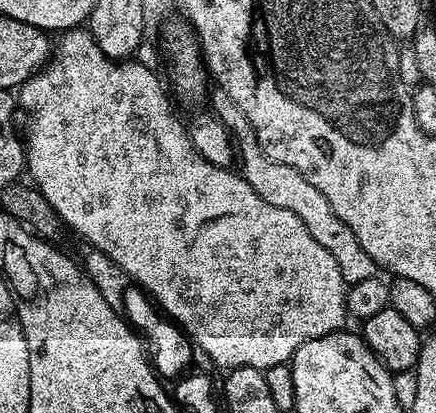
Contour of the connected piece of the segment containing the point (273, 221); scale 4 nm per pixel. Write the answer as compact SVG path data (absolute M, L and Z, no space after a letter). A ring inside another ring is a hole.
M80 26L80 27L77 27L77 28L72 28L72 29L70 29L70 30L67 30L67 31L64 31L64 32L63 32L63 33L62 33L62 35L60 35L60 36L59 36L59 37L58 37L58 40L57 40L57 43L56 43L56 44L55 44L55 45L54 45L54 48L53 48L53 51L52 51L52 53L51 53L51 58L50 58L50 60L48 60L48 61L47 61L47 63L46 63L46 64L44 64L44 65L43 65L43 69L41 69L41 70L40 70L40 71L39 71L39 72L38 72L38 74L37 74L37 75L36 75L36 76L30 76L30 78L29 78L29 79L27 79L27 80L26 80L26 81L25 81L25 82L24 82L24 84L21 84L21 85L19 85L19 87L18 87L18 89L17 89L17 104L18 104L18 107L19 107L19 108L20 108L20 109L22 109L22 111L23 111L23 108L24 108L24 110L25 110L25 111L27 111L27 116L28 116L28 118L29 118L29 119L31 119L31 129L29 129L29 130L28 130L28 132L27 132L27 136L26 136L26 132L25 132L25 168L26 168L26 171L27 171L27 172L28 172L28 173L29 173L29 176L30 176L30 172L31 172L31 176L32 176L32 178L31 178L31 177L30 177L30 179L31 179L31 180L32 180L32 181L33 181L33 184L34 184L34 187L36 187L36 188L38 188L38 190L39 190L39 192L40 192L40 194L42 194L42 196L43 196L43 197L45 197L45 199L46 199L46 200L47 200L47 201L48 201L48 202L49 202L49 206L53 206L53 210L54 210L54 211L55 211L55 213L57 213L57 215L59 215L59 219L60 219L60 220L61 220L61 221L62 221L62 222L63 222L63 224L64 224L64 225L66 225L66 227L67 227L67 228L68 228L68 229L70 229L70 231L71 231L71 228L72 228L72 230L73 230L73 231L75 231L75 232L76 232L76 234L77 234L77 235L79 235L79 236L80 236L80 238L81 238L81 239L83 239L83 240L88 240L88 241L87 241L87 242L86 242L86 243L87 243L87 244L88 244L88 245L90 245L90 247L93 247L93 248L96 248L96 249L97 249L97 250L101 250L101 251L102 251L102 252L104 252L104 254L106 254L106 256L108 256L108 257L109 257L109 258L113 258L113 262L117 262L117 266L121 266L121 270L125 270L125 271L126 271L126 272L128 272L128 273L129 273L129 275L131 275L131 278L132 278L132 281L134 281L134 283L136 283L136 284L138 284L138 285L139 285L139 287L140 287L140 288L142 288L142 289L143 289L143 291L144 291L144 292L146 292L146 293L147 293L147 295L148 295L148 296L150 296L150 297L151 297L151 299L152 299L152 301L154 301L154 303L155 303L155 304L156 304L156 305L158 305L158 307L159 307L159 308L160 308L160 309L162 309L162 311L163 311L163 312L164 312L164 313L166 313L166 315L167 315L167 316L168 316L168 317L170 317L170 319L172 319L172 320L174 320L174 321L175 321L175 323L176 323L176 324L178 324L178 325L179 325L179 327L180 327L180 328L182 328L182 329L183 329L183 331L184 331L184 332L186 332L186 333L187 333L187 335L188 335L188 336L190 336L190 338L191 338L191 343L192 343L192 345L194 345L194 347L195 347L195 348L196 348L196 349L198 349L198 351L199 351L199 352L200 352L200 353L202 353L202 355L203 355L203 352L204 352L204 354L205 354L205 355L207 355L207 356L208 356L208 358L209 358L209 359L211 359L211 360L212 360L212 362L213 362L213 363L215 363L215 364L220 364L220 366L221 366L221 367L223 367L223 370L230 370L230 369L232 369L232 368L257 368L257 369L260 369L260 370L266 370L266 369L269 369L269 368L272 368L272 367L273 367L273 366L277 366L277 365L278 365L278 364L286 364L286 363L288 363L288 361L290 361L290 359L291 359L291 357L292 357L292 356L294 356L294 355L295 355L295 352L296 352L296 350L298 350L298 349L299 349L299 348L300 348L300 347L301 347L301 346L305 346L305 342L309 342L309 341L310 341L310 340L312 340L312 339L313 339L313 338L321 338L321 337L322 337L322 336L324 336L324 335L325 335L325 334L333 334L333 333L334 333L334 332L337 332L337 331L340 331L340 329L342 329L342 328L343 328L343 327L344 327L344 325L346 325L346 324L343 324L343 323L345 323L345 322L346 322L346 320L349 320L349 313L348 313L348 310L347 310L347 290L348 290L348 285L346 285L346 284L344 284L344 282L343 282L343 279L342 279L342 278L341 278L341 266L337 266L337 262L336 262L336 260L334 260L334 259L333 259L333 254L329 254L329 250L325 250L325 246L321 246L321 242L316 242L316 241L315 241L315 239L314 239L314 238L313 238L313 234L309 234L309 230L305 230L305 222L301 222L301 218L297 218L297 214L293 214L293 210L281 210L281 206L269 206L269 202L265 202L265 198L261 198L261 194L257 194L257 190L253 190L253 186L249 186L249 182L245 182L245 178L244 178L244 177L243 177L243 176L242 176L242 174L240 174L240 173L239 173L239 172L238 172L238 171L235 171L235 170L232 170L232 169L231 169L231 168L222 168L222 167L221 167L221 166L217 166L217 165L216 165L216 164L214 164L214 163L213 163L213 162L209 162L209 161L208 161L208 160L206 160L206 159L205 159L205 158L201 158L201 154L200 154L200 153L199 153L199 151L198 151L198 150L197 150L197 149L196 149L196 148L195 148L195 147L194 147L194 146L193 146L193 142L192 142L192 141L191 141L191 134L190 134L190 131L189 131L189 128L188 128L188 125L187 125L187 124L186 124L186 123L184 123L184 124L182 124L182 122L181 122L181 121L179 121L179 120L178 120L178 118L177 118L177 117L175 117L175 112L174 112L174 110L173 110L173 109L171 109L171 100L172 100L172 97L171 97L171 96L170 96L170 95L169 95L169 92L168 92L168 89L167 89L167 88L166 88L166 87L165 87L165 84L164 84L164 88L165 88L165 89L163 89L163 84L162 84L162 82L161 82L161 81L159 81L159 76L158 76L158 75L159 75L159 74L160 74L160 73L159 73L159 72L158 72L158 71L156 71L156 69L154 69L154 68L146 68L146 67L145 67L145 65L144 65L144 64L140 64L140 63L139 63L139 61L138 61L138 59L135 59L135 58L132 58L132 59L130 59L130 60L111 60L111 59L109 59L109 58L108 58L108 57L107 57L107 56L106 56L106 55L105 55L105 54L101 54L101 50L100 50L100 49L99 49L99 47L98 47L98 46L97 46L97 42L96 42L96 41L95 41L95 39L93 39L93 38L92 38L92 37L91 37L91 33L90 33L90 31L88 31L88 29L87 29L87 28L86 28L86 27L83 27L83 26Z

